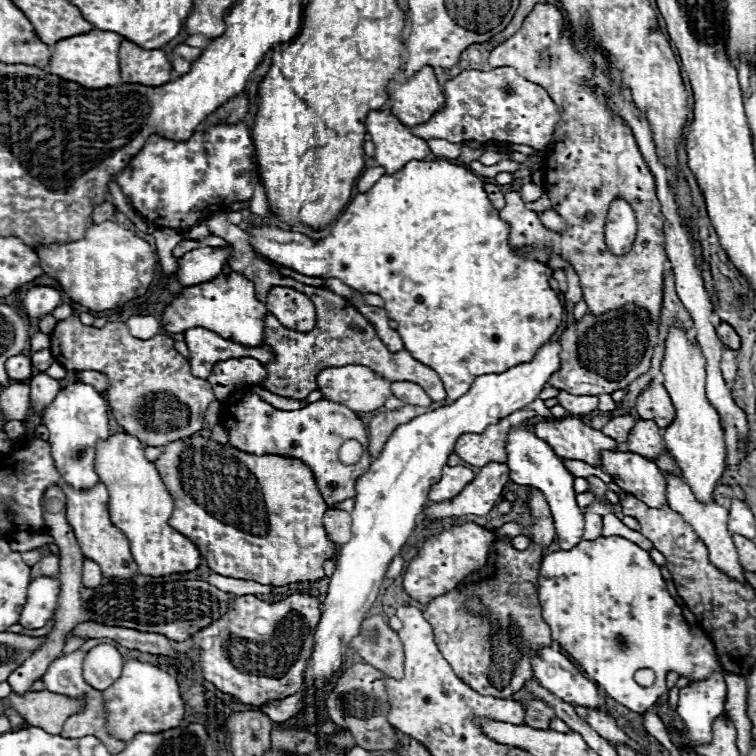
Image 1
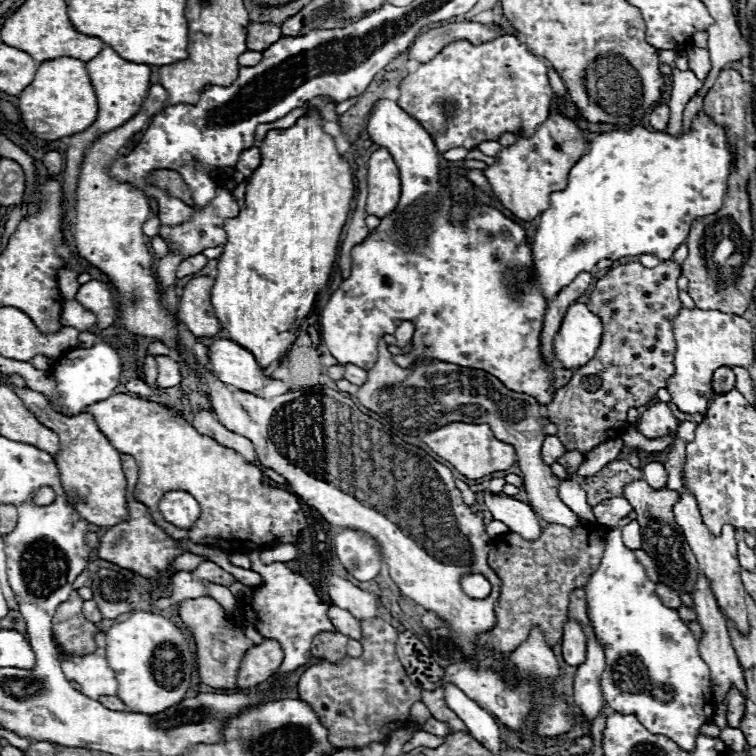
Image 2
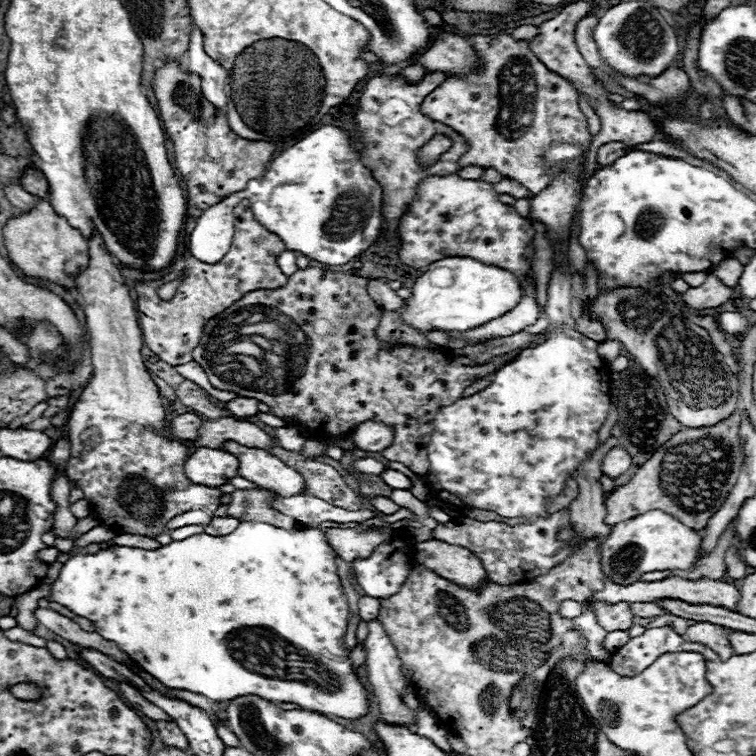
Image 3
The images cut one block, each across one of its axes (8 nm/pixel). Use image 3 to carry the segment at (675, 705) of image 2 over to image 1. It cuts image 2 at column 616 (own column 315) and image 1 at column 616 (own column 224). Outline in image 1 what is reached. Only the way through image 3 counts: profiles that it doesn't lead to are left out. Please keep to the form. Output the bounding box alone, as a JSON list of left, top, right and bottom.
[538,536,722,714]

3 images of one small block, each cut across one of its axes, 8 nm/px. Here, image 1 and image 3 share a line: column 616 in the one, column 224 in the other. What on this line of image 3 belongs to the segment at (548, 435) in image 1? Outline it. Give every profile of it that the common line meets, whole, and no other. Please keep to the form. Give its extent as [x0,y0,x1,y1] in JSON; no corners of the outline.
[224,440,306,496]

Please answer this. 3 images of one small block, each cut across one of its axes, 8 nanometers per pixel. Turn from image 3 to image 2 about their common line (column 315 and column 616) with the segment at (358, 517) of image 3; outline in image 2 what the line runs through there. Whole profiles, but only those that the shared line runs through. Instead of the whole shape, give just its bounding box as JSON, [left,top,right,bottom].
[594,496,632,528]

